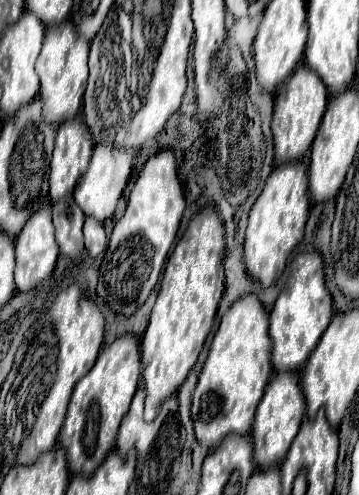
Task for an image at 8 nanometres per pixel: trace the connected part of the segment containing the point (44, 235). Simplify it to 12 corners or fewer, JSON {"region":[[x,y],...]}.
{"region":[[50,206],[16,238],[16,288],[34,290],[58,258]]}

